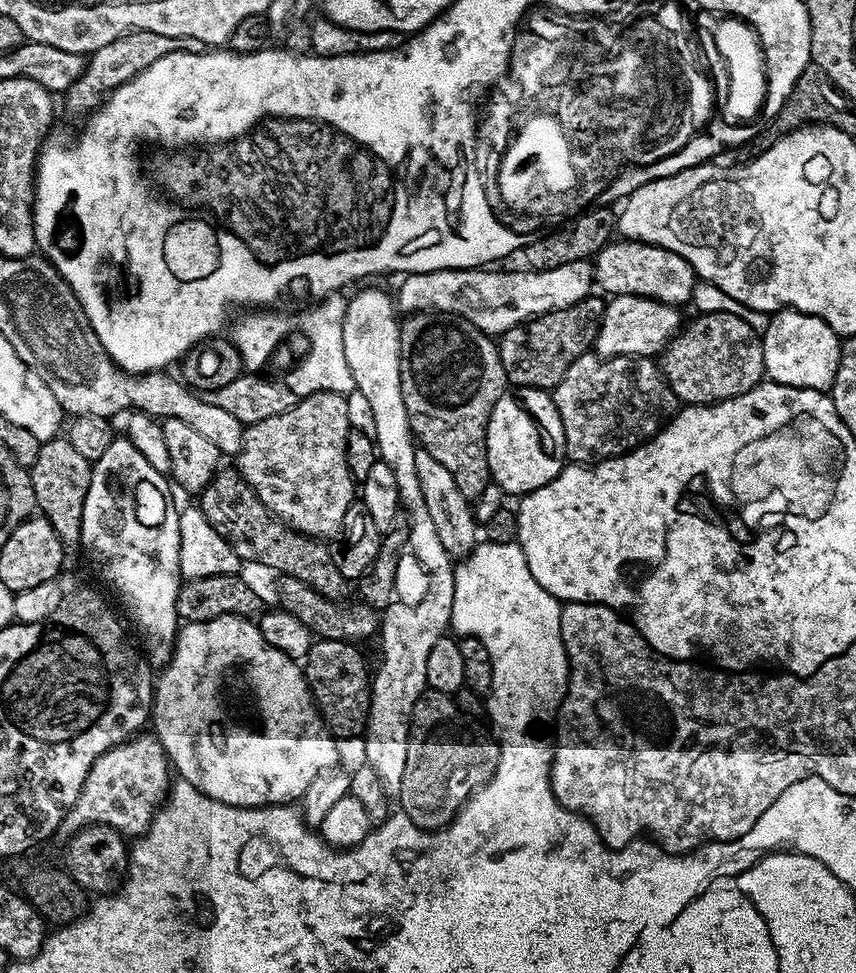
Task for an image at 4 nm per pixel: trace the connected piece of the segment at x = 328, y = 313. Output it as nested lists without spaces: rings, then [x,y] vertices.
[[[340,294],[329,295],[322,299],[324,301],[317,308],[308,308],[301,316],[275,316],[272,312],[256,312],[253,316],[242,317],[233,326],[230,339],[238,346],[244,359],[245,369],[252,374],[259,373],[260,367],[275,354],[276,357],[289,362],[292,366],[284,377],[284,383],[298,398],[320,392],[348,395],[349,392],[355,391],[356,383],[342,350],[342,326],[344,325],[346,300],[341,296]]]

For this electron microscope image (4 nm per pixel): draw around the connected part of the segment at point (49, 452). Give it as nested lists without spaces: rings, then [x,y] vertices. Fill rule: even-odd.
[[[66,438],[43,441],[38,450],[38,462],[30,469],[36,495],[36,507],[47,516],[54,534],[65,546],[80,544],[82,510],[86,506],[86,490],[90,490],[92,464],[82,458]]]

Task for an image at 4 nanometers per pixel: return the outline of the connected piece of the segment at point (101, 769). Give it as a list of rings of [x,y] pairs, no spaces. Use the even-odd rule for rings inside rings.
[[[137,734],[123,744],[115,744],[90,766],[78,798],[60,823],[61,837],[67,838],[88,824],[105,824],[128,838],[139,838],[147,830],[158,801],[170,791],[170,765],[160,739],[154,734],[144,735]]]

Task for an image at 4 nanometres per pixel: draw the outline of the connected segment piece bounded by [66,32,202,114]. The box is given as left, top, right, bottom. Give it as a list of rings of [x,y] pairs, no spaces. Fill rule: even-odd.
[[[127,32],[122,38],[110,42],[107,46],[102,46],[102,50],[91,53],[87,57],[84,65],[82,78],[74,82],[66,93],[68,104],[76,112],[91,113],[99,109],[102,103],[102,95],[111,93],[112,89],[119,88],[122,84],[127,84],[132,77],[137,76],[146,66],[158,62],[171,52],[198,52],[202,45],[199,40],[190,38],[166,38],[166,34],[150,34],[149,32]]]

